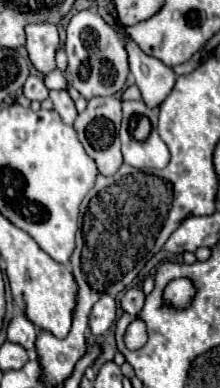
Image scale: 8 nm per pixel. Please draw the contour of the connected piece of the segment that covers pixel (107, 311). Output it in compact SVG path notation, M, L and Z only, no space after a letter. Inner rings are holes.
M104 293L90 311L90 323L88 325L90 325L92 335L94 337L104 335L108 331L108 327L114 323L114 319L116 319L116 303L108 293Z

